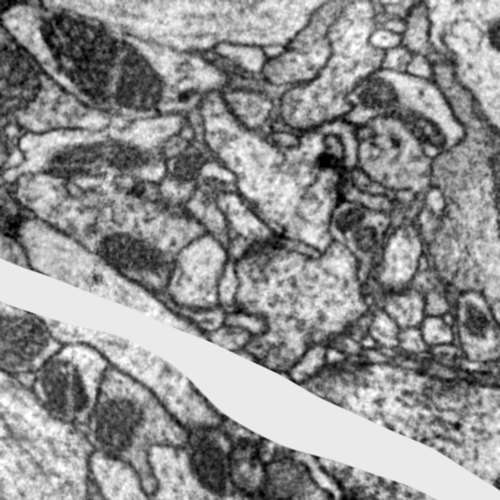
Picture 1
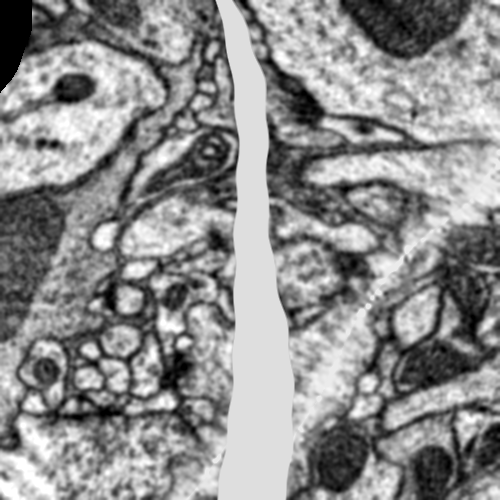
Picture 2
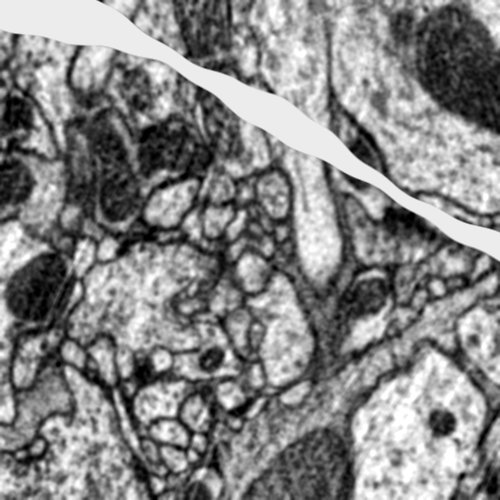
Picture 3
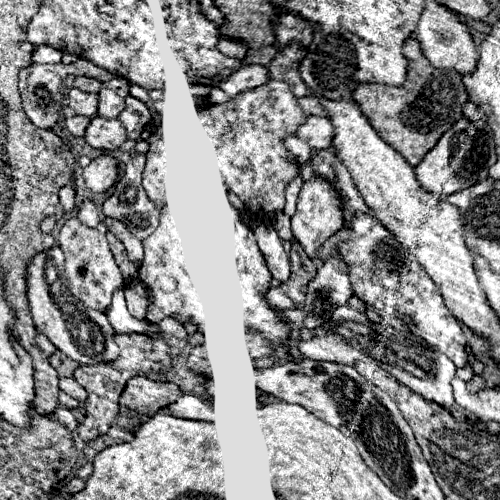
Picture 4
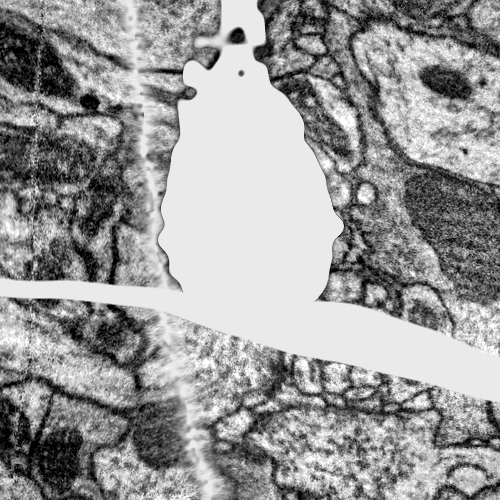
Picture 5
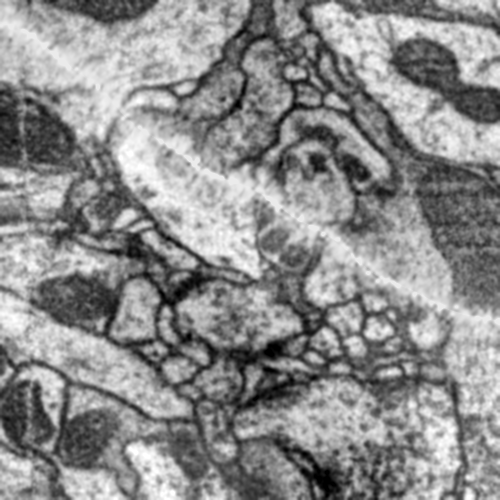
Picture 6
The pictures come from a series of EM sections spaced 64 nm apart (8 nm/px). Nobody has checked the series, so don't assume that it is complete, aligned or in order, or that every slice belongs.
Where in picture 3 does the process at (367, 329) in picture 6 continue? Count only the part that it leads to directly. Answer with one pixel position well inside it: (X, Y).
(175, 461)

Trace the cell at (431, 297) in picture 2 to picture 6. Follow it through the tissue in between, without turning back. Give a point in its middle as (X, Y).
(137, 301)

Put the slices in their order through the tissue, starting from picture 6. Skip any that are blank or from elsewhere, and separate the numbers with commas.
6, 1, 4, 5, 2, 3

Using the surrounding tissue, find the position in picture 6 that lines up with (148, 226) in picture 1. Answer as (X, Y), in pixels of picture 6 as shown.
(78, 269)

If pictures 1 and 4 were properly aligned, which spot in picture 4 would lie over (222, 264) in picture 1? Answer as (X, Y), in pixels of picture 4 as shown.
(294, 210)

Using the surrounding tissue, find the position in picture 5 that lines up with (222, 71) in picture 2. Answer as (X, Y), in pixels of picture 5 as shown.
(292, 6)

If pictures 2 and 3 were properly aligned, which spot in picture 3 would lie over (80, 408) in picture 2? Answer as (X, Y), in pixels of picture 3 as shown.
(152, 479)

